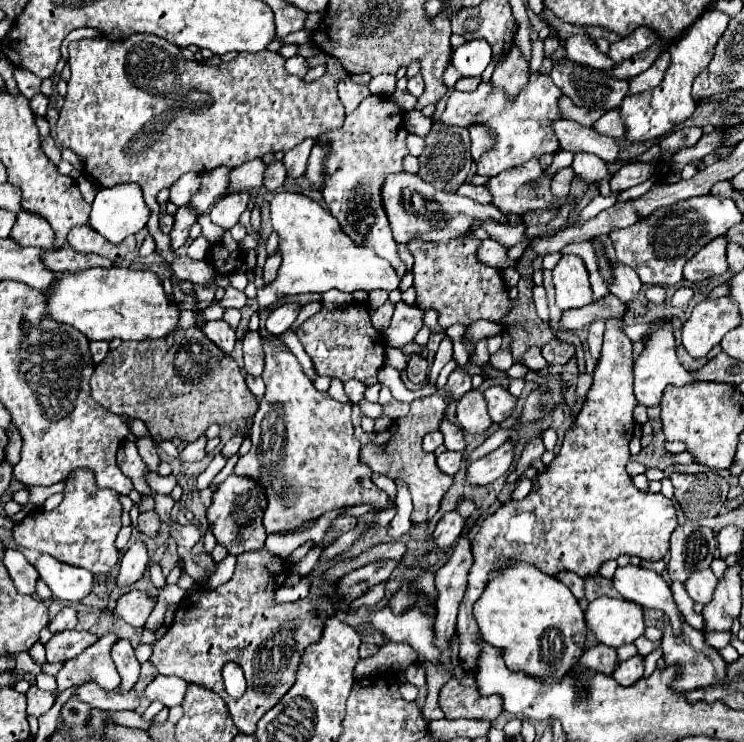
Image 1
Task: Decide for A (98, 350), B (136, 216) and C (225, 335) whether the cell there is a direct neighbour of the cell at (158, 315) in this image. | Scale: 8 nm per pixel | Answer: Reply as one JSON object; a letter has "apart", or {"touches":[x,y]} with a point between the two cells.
{"A":{"touches":[99,340]},"B":"apart","C":"apart"}

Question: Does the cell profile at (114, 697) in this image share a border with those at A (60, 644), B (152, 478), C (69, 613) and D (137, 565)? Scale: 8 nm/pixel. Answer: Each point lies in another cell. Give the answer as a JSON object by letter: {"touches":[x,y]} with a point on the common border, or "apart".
{"A":"apart","B":"apart","C":"apart","D":"apart"}

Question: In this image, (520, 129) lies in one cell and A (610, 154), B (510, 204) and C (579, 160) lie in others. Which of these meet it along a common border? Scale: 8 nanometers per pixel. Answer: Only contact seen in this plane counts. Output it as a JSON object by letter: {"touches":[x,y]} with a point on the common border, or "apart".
{"A":{"touches":[553,131]},"B":{"touches":[514,167]},"C":"apart"}

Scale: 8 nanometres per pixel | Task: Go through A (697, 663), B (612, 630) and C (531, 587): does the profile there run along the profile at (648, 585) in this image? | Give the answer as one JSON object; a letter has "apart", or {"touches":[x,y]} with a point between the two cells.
{"A":{"touches":[672,627]},"B":{"touches":[631,601]},"C":"apart"}

